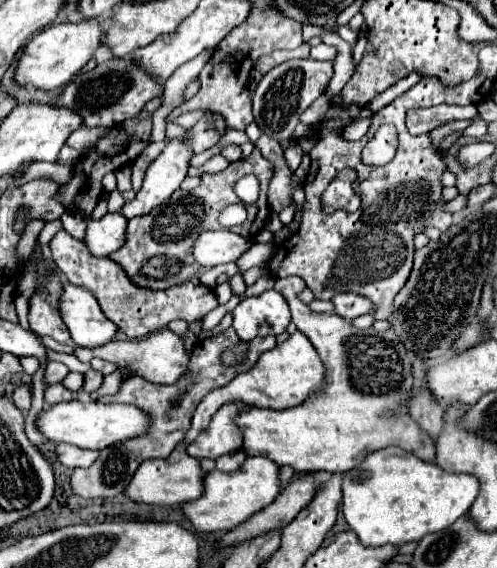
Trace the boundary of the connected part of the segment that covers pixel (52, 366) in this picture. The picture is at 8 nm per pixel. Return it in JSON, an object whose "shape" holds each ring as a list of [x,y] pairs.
{"shape":[[[48,361],[46,375],[44,375],[44,383],[46,383],[46,385],[60,383],[60,381],[62,381],[66,375],[68,375],[68,367],[66,367],[66,365],[56,363],[56,361]]]}

